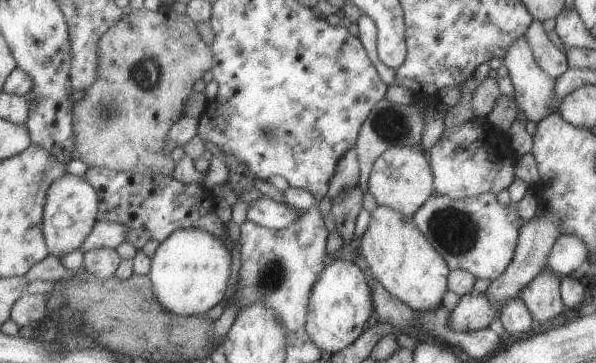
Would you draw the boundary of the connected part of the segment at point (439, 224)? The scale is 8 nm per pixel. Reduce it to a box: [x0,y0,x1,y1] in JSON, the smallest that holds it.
[411,193,523,281]

